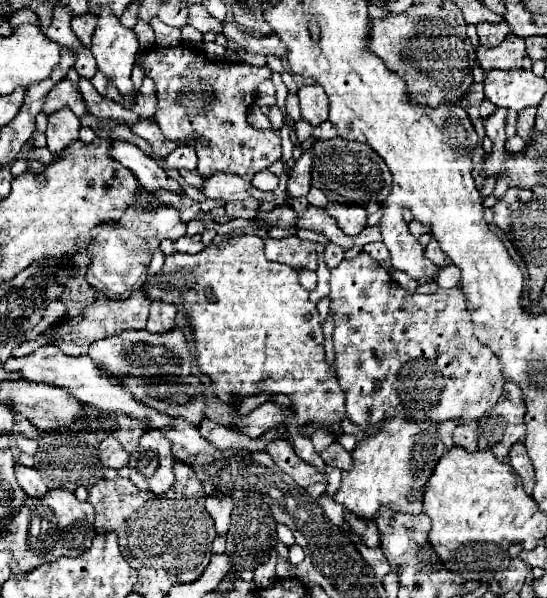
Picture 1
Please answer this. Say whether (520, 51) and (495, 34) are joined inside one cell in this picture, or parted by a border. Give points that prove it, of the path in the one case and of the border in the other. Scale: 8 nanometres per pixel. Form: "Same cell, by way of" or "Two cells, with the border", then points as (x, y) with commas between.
Two cells, with the border (480, 44), (487, 48), (496, 48), (499, 47), (504, 42), (504, 39), (506, 39), (506, 37), (509, 37), (511, 34)

